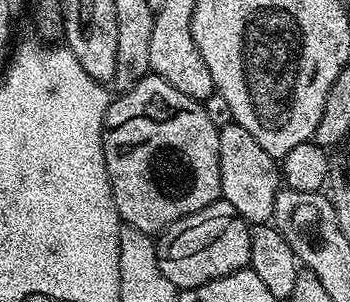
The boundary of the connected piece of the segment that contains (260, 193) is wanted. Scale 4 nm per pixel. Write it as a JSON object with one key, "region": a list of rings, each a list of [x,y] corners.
{"region":[[[236,122],[219,127],[218,156],[220,157],[220,198],[229,202],[249,224],[271,223],[276,193],[282,189],[282,170],[277,159],[272,158],[270,152],[266,152],[266,148],[262,148],[262,144],[258,144],[258,140],[254,140],[254,136],[250,136],[250,132],[246,132],[246,128],[242,128]]]}

